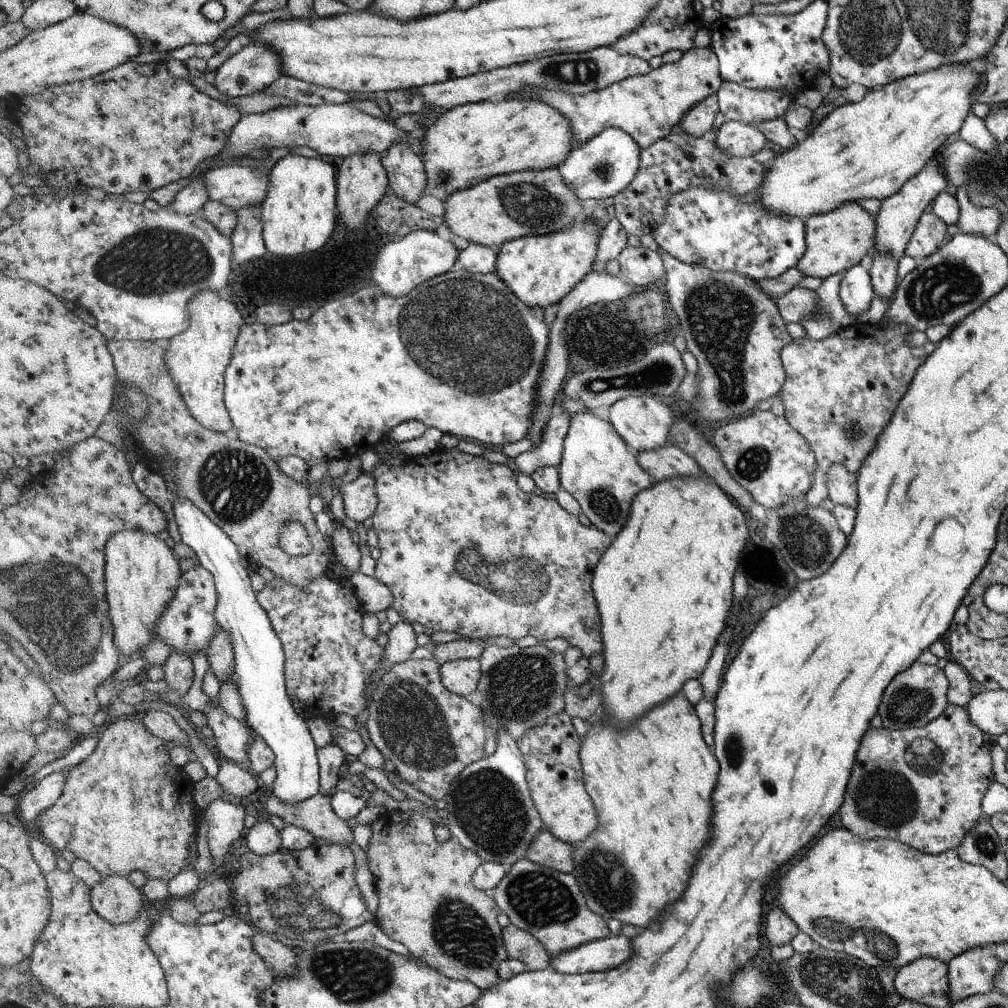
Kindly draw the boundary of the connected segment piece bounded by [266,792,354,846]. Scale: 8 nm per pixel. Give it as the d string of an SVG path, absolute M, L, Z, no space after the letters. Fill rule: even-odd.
M319 792L301 805L288 806L286 802L272 795L266 802L271 816L278 816L285 824L294 824L316 836L317 843L350 846L354 842L354 830L346 820L338 818L332 810L331 798Z

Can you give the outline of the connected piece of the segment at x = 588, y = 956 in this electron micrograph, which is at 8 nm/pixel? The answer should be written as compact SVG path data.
M620 934L582 945L550 961L554 970L563 974L598 973L617 969L630 958L630 938Z

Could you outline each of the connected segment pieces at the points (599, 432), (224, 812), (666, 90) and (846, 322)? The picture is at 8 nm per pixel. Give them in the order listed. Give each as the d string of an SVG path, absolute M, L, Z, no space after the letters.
M590 411L572 415L565 438L559 471L561 489L576 499L593 526L612 539L626 524L638 494L650 490L656 480L641 466L613 424Z
M225 797L214 800L210 808L201 811L201 815L208 824L208 844L214 858L214 873L218 867L224 865L230 846L246 835L246 812L243 802Z
M710 47L694 48L674 64L662 64L646 75L636 75L621 82L614 82L586 94L568 94L560 90L542 90L542 88L526 88L522 92L510 94L510 98L534 98L548 103L560 110L573 124L575 145L591 141L602 130L614 126L630 134L634 142L645 149L661 141L671 134L674 125L679 124L685 114L694 106L705 101L707 97L717 93L723 84L720 74L720 60Z
M834 274L834 278L824 279L815 291L818 298L818 316L800 320L808 339L824 340L842 329L858 324L854 314L849 314L842 303L840 280L842 274Z

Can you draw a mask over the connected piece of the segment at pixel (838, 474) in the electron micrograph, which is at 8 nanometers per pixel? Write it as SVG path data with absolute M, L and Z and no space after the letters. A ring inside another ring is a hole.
M834 466L829 472L829 498L833 506L858 508L857 474L846 470L846 466Z

